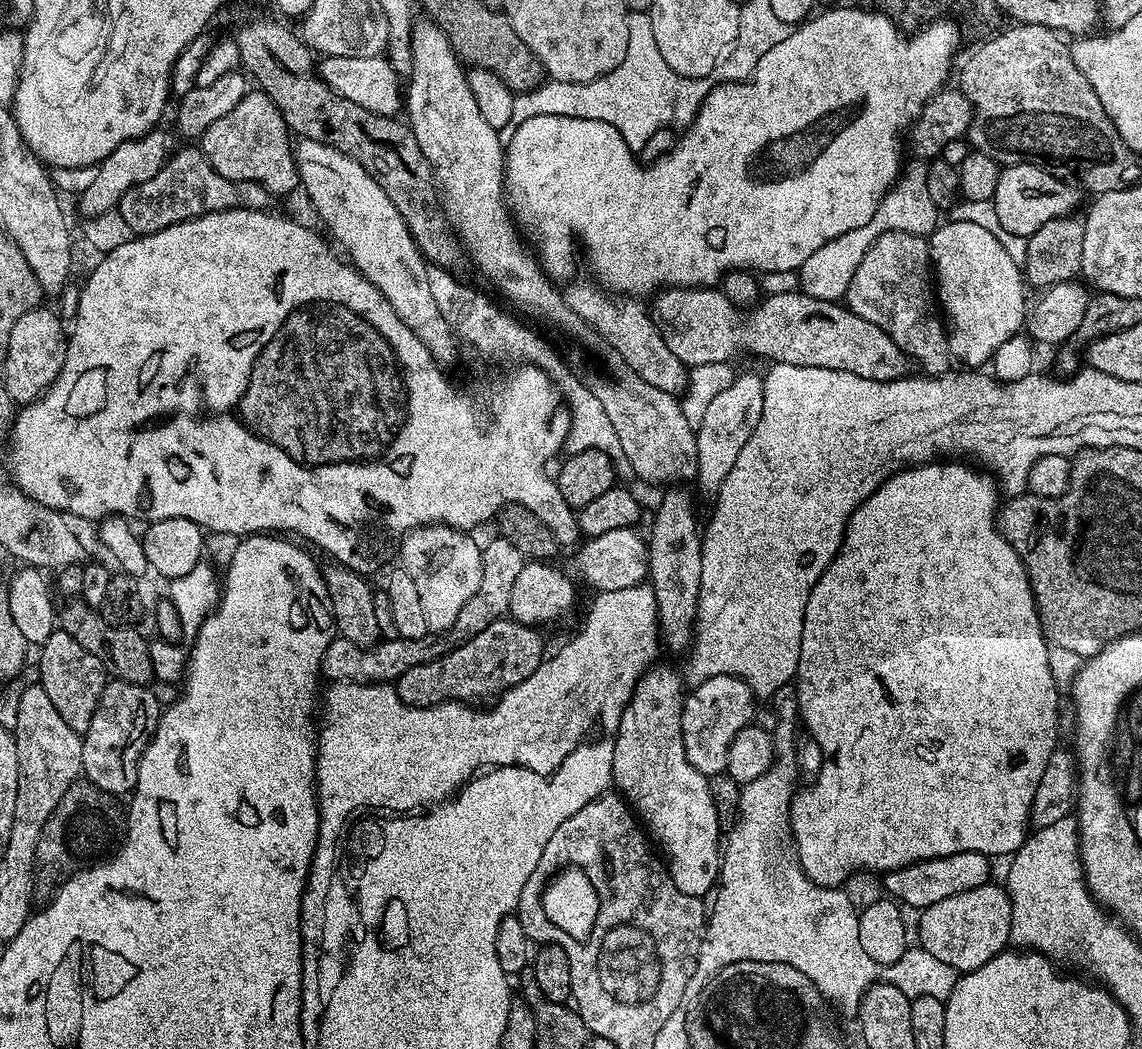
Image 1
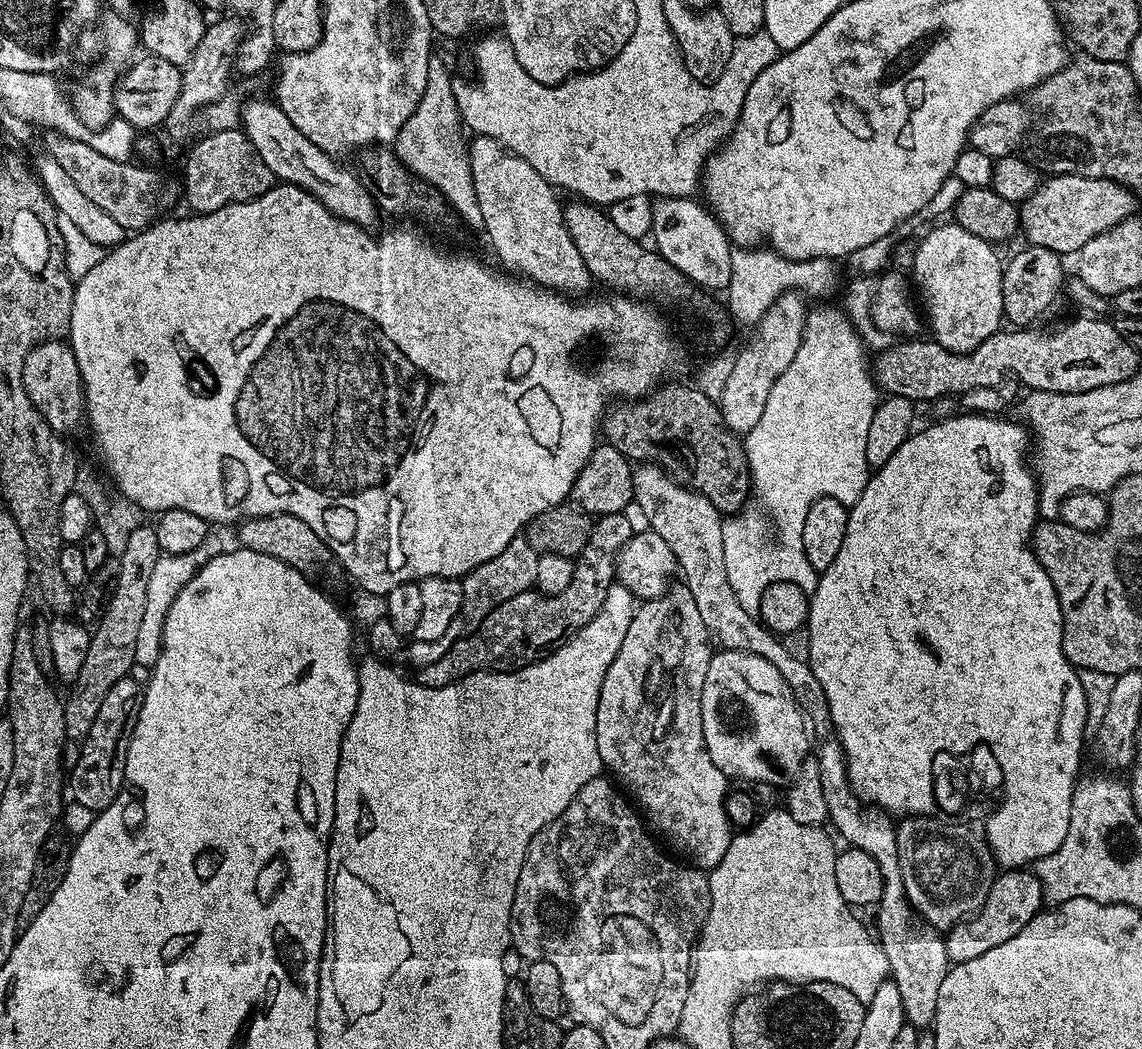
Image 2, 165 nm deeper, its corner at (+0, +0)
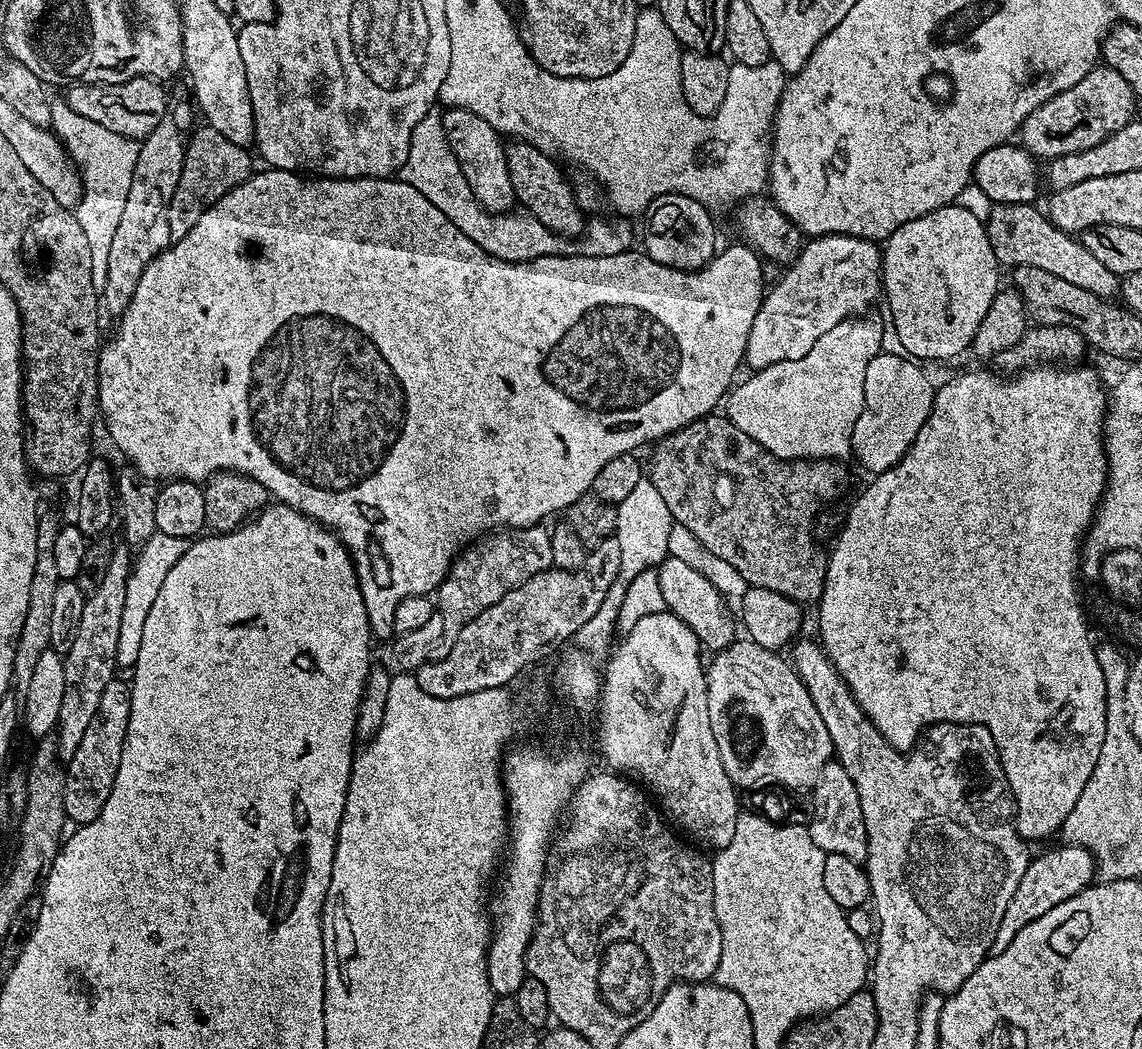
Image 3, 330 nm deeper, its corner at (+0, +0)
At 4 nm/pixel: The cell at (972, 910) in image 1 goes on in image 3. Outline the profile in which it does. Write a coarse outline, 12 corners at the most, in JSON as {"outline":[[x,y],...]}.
{"outline":[[1065,843],[1029,859],[992,943],[1093,883],[1096,864]]}

